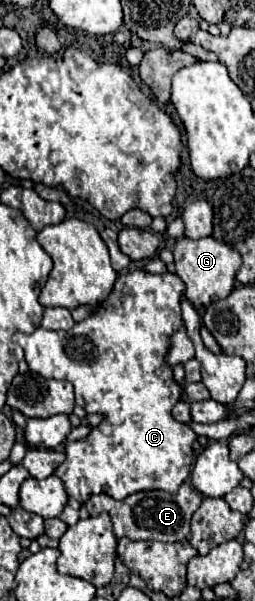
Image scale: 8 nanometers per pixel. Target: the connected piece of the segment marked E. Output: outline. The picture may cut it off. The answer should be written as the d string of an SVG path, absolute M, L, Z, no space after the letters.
M183 483L177 493L167 493L159 489L151 491L139 491L129 495L123 501L115 501L107 495L91 495L89 501L85 503L89 515L99 515L99 513L109 513L113 519L113 531L115 535L129 537L131 541L163 541L163 543L175 543L183 541L189 537L189 521L191 515L199 509L203 501L203 495L189 483Z

